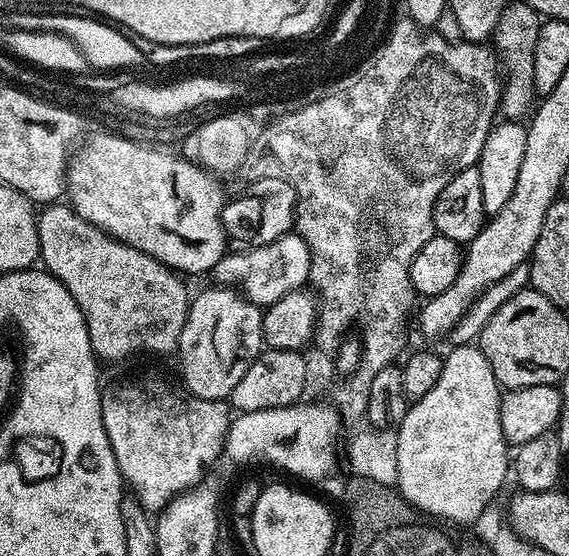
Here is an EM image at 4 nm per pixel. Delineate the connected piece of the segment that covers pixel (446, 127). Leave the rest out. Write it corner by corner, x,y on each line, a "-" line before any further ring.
402,17
398,24
389,28
386,35
390,43
374,56
374,59
366,63
357,75
351,75
346,82
338,83
322,103
314,103
306,111
298,112
297,115
290,115
284,119
279,117
274,122
269,122
263,126
262,131
252,141
252,149
248,149
248,157
242,163
241,174
247,175
247,180
256,179
283,179
294,187
298,194
296,204
296,234
302,238
310,250
310,278
309,286
314,286
313,294
316,296
316,344
322,351
337,352
342,341
347,338
350,326
355,323
362,330
360,340
362,345
362,363
358,372
362,375
362,383
368,385
368,390
372,386
372,379
380,369
393,364
403,354
402,346
406,343
406,318
410,315
410,310
414,307
416,292
412,285
410,270
412,261
424,245
436,233
434,230
434,206
436,197
444,193
444,185
456,177
464,169
475,166
480,157
480,149
484,149
484,141
488,137
491,127
496,122
496,116
500,111
502,102
503,80
499,77
500,59
489,46
480,43
467,43
465,41
454,42
439,35
437,30
423,29
413,19

